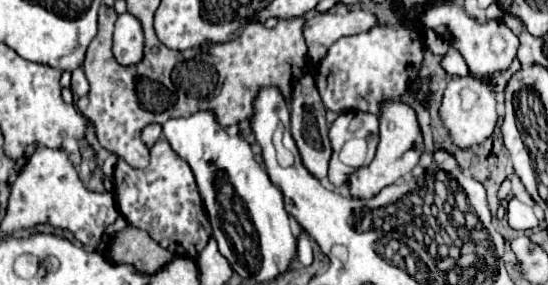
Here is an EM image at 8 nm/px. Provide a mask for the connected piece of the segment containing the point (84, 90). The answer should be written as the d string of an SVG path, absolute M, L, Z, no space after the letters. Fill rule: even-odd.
M77 67L73 71L73 79L71 79L71 91L77 95L77 97L83 97L89 93L89 83L87 83L87 77L83 73L81 67Z

